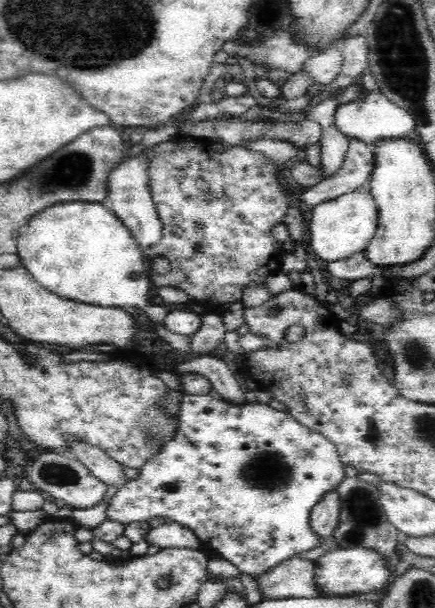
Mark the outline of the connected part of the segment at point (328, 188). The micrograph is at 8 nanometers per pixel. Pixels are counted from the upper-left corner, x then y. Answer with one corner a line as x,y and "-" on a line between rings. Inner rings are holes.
349,137
345,161
336,173
321,182
303,188
299,195
302,203
315,206
339,195
358,190
372,175
375,167
374,148
361,139

